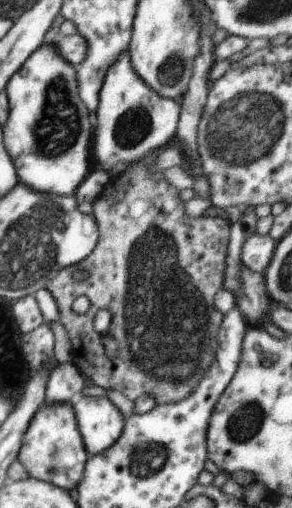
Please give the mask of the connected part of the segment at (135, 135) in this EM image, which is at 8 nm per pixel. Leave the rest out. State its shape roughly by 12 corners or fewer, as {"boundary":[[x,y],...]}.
{"boundary":[[128,50],[95,111],[96,168],[176,142],[182,98],[138,75]]}

